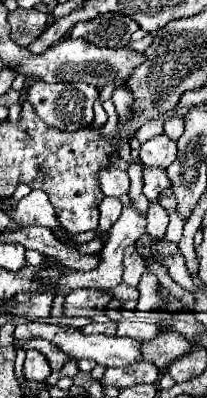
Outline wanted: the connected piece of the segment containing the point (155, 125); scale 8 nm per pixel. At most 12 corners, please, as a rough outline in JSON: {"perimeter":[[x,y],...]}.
{"perimeter":[[160,115],[138,130],[135,137],[143,144],[163,133]]}

